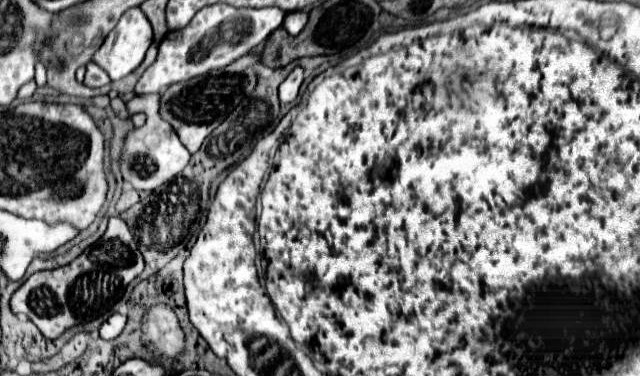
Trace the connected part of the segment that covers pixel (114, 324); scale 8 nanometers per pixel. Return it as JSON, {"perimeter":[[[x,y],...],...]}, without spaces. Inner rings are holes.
{"perimeter":[[[112,314],[112,316],[100,326],[100,338],[104,338],[104,340],[114,340],[114,338],[118,338],[118,336],[122,334],[124,326],[126,326],[126,316],[122,316],[122,314]]]}

